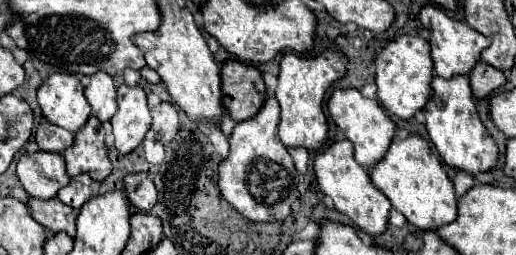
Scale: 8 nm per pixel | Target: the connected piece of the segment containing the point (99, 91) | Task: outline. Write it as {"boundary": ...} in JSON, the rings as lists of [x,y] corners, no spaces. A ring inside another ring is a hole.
{"boundary":[[[98,71],[96,75],[90,77],[90,85],[86,87],[86,99],[94,111],[94,115],[106,123],[110,121],[116,111],[118,111],[118,105],[116,105],[116,85],[112,81],[112,77],[104,71]]]}

